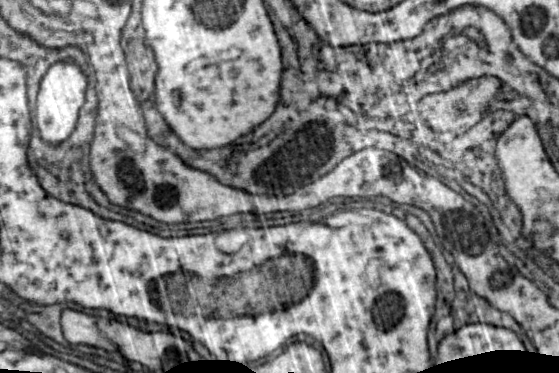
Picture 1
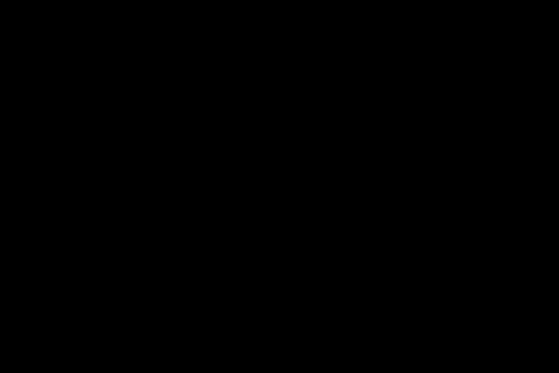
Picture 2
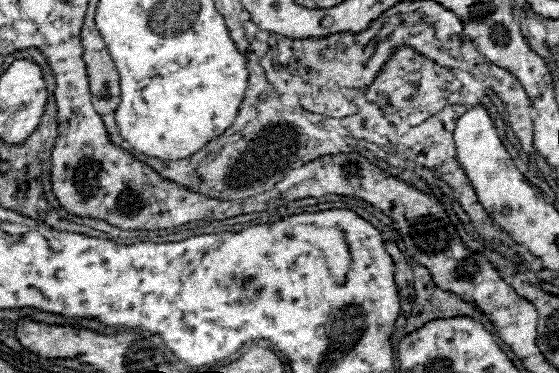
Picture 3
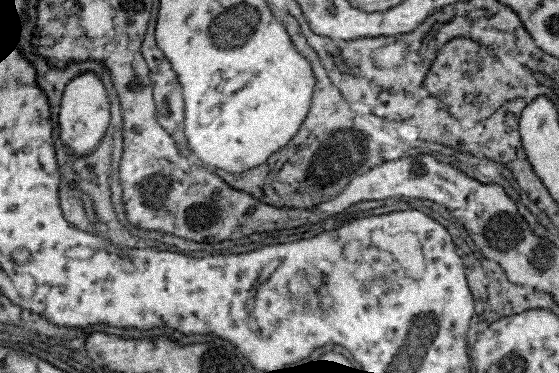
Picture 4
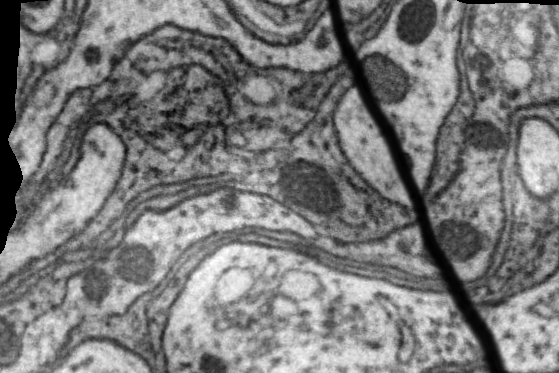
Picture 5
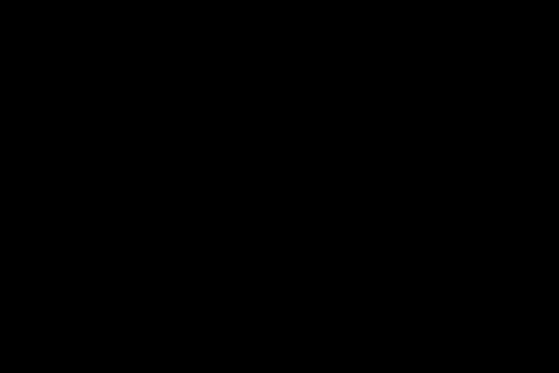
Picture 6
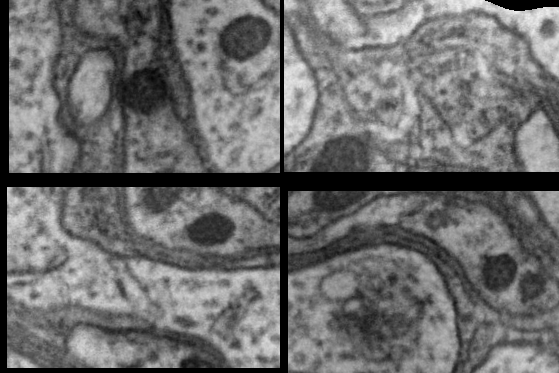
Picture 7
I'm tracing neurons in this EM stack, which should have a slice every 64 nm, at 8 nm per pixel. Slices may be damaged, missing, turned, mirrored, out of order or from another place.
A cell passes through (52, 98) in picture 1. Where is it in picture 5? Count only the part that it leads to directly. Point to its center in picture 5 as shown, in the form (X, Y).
(542, 167)

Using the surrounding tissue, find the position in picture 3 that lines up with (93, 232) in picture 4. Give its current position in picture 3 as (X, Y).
(25, 211)

